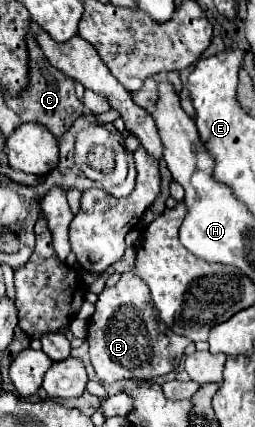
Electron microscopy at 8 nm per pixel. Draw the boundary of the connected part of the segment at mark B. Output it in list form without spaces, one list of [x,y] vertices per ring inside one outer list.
[[[124,272],[116,286],[104,288],[98,294],[96,312],[88,320],[88,336],[92,366],[104,384],[124,382],[124,380],[154,380],[172,372],[190,344],[186,336],[178,336],[162,324],[156,308],[150,300],[146,284],[134,276],[134,272]]]

